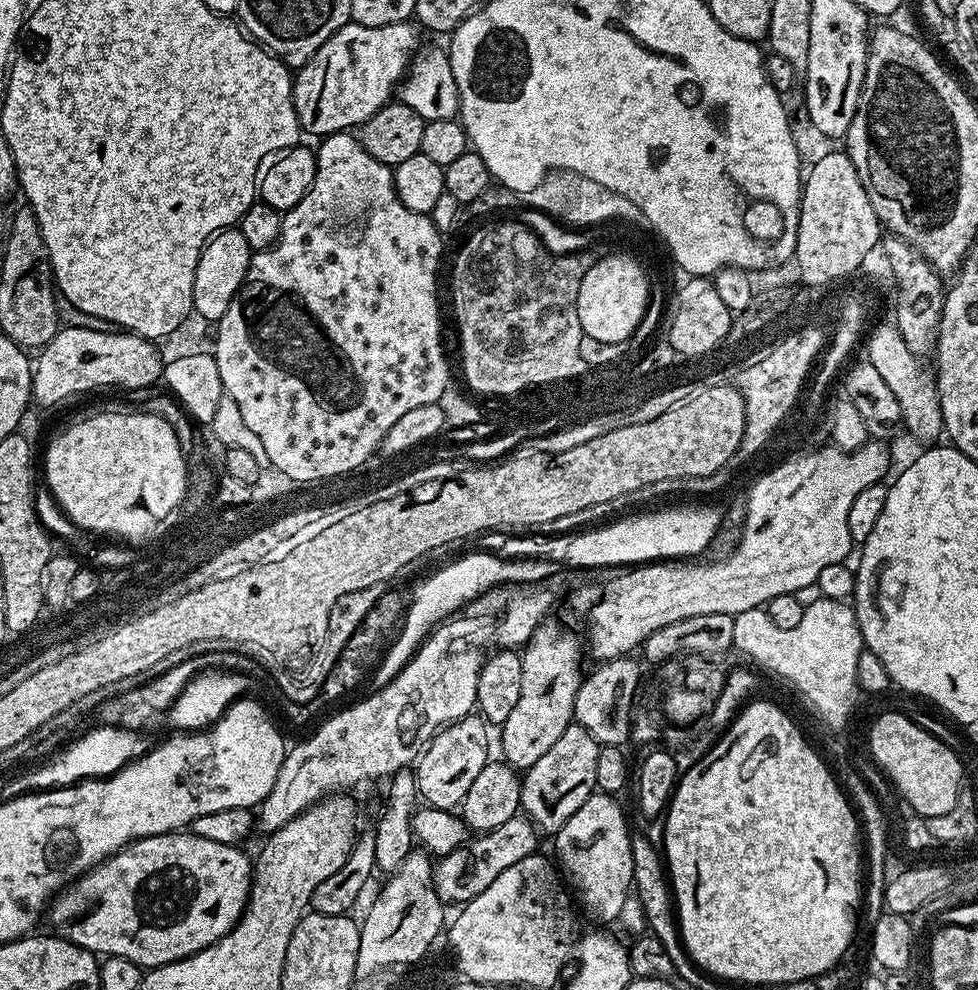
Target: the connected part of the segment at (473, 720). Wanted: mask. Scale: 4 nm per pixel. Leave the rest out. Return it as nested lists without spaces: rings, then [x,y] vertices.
[[[469,714],[436,733],[420,754],[414,768],[419,795],[429,807],[452,810],[463,803],[471,783],[478,778],[482,767],[489,763],[488,731],[489,725],[482,716]]]

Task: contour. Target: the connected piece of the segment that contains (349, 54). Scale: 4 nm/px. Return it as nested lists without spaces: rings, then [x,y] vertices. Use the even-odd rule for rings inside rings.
[[[355,22],[342,25],[338,31],[313,54],[305,64],[299,65],[292,81],[292,101],[298,122],[305,133],[323,138],[335,132],[359,129],[369,118],[393,99],[398,85],[404,80],[417,51],[416,32],[411,23],[390,26],[362,26]]]

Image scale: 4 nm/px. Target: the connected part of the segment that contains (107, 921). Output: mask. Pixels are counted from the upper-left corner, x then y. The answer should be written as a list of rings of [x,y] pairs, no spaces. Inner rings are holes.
[[[177,830],[134,840],[113,856],[109,856],[107,860],[103,860],[101,864],[88,869],[83,876],[77,876],[66,890],[57,892],[47,909],[46,920],[52,923],[51,931],[63,940],[74,942],[88,952],[95,952],[104,958],[109,956],[126,958],[137,964],[141,970],[166,966],[170,962],[178,962],[182,958],[198,954],[198,950],[218,942],[240,920],[240,915],[244,913],[244,908],[248,904],[248,892],[252,888],[252,869],[254,867],[253,861],[250,856],[243,852],[244,850],[243,847],[235,844],[210,842],[210,838],[198,838],[198,834],[194,834],[190,830]]]

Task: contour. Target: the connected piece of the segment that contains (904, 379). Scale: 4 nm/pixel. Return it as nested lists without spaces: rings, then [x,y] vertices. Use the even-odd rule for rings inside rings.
[[[895,323],[880,324],[872,332],[868,340],[868,352],[866,359],[876,367],[880,377],[890,386],[890,390],[898,398],[904,415],[903,427],[916,440],[928,440],[924,442],[936,442],[944,436],[944,423],[942,422],[942,410],[936,393],[936,382],[931,375],[928,376],[920,369],[921,357],[916,356],[902,342],[902,334],[897,330]]]

